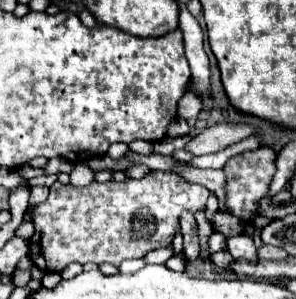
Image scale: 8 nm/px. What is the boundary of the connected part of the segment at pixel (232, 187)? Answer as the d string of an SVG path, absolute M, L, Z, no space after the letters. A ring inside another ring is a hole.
M258 148L252 152L242 152L230 158L224 166L226 172L226 206L230 214L240 218L242 222L252 222L256 218L256 202L268 194L268 182L276 170L276 154L270 148Z

